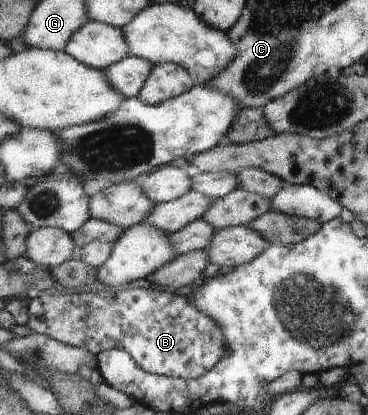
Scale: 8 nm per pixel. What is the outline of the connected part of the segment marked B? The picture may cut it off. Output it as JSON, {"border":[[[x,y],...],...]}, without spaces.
{"border":[[[147,284],[139,288],[125,288],[120,292],[106,291],[100,287],[74,290],[58,286],[31,300],[30,317],[27,326],[34,333],[51,336],[73,347],[87,348],[97,356],[110,349],[127,350],[145,371],[165,377],[197,379],[209,373],[225,353],[225,342],[221,330],[217,328],[218,322],[209,318],[209,314],[197,310],[190,296],[178,295],[169,289],[159,292],[155,288],[147,288]]]}

